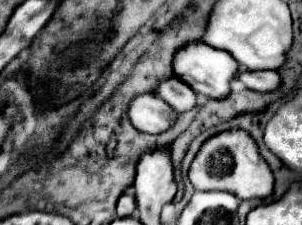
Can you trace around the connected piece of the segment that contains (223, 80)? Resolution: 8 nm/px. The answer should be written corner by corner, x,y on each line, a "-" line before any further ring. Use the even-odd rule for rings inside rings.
191,43
175,57
175,75
209,99
225,99
237,71
239,63
227,51
213,49
207,43

